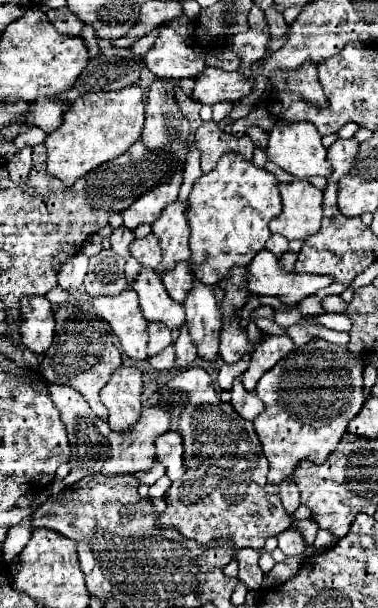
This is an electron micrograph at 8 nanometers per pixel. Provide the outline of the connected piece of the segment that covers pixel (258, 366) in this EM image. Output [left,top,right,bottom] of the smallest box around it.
[243,334,295,390]

